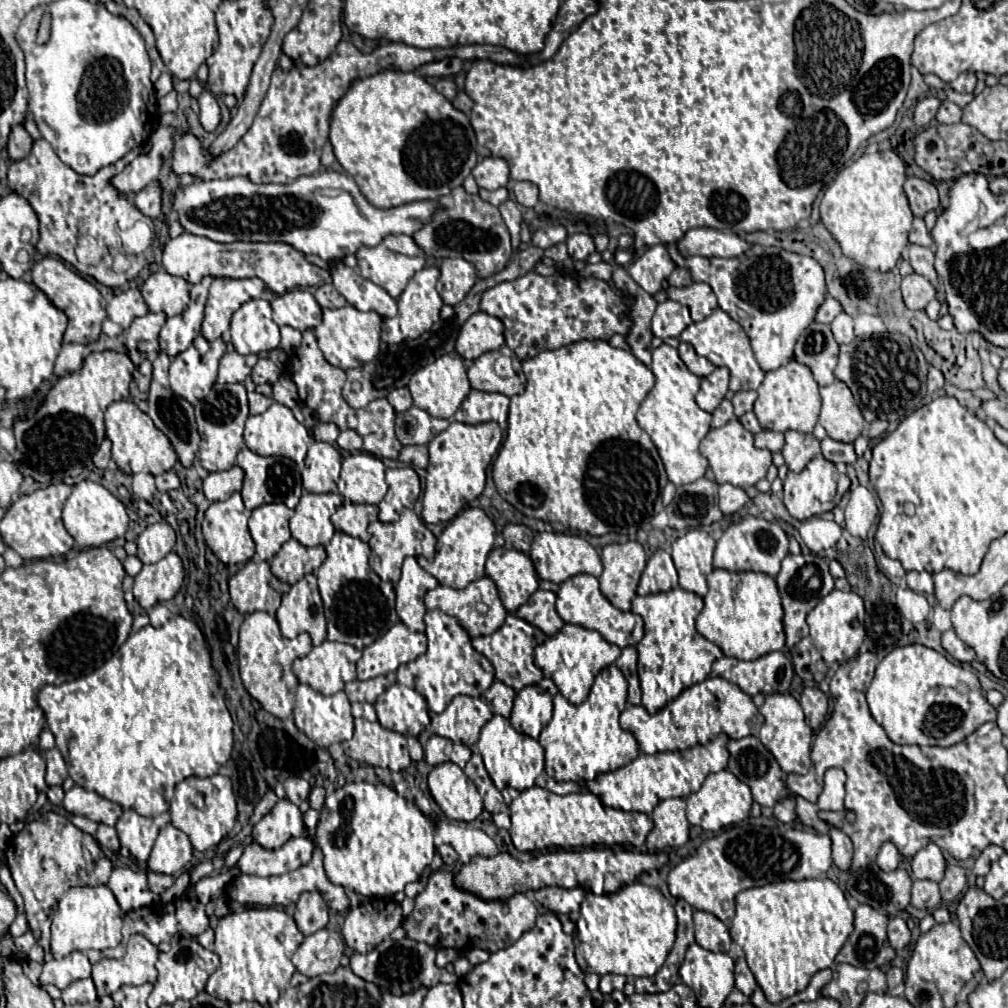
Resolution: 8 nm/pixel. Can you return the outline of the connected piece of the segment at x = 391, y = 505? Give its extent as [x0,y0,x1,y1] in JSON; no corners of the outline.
[378,466,421,523]

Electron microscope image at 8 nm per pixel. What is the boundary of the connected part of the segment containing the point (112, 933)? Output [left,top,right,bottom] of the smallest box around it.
[51,886,123,958]

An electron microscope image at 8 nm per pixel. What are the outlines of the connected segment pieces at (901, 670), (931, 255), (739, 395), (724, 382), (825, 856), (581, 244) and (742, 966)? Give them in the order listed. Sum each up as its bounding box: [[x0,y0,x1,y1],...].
[[867,644,997,746],[909,246,937,284],[733,390,757,416],[695,368,729,412],[669,822,831,922],[567,232,595,260],[735,958,757,996]]

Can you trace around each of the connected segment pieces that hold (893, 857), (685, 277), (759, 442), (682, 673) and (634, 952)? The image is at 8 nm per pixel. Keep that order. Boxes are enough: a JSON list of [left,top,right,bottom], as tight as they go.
[[877,842,901,872],[667,267,692,288],[755,430,783,452],[631,588,723,714],[576,882,675,976]]

